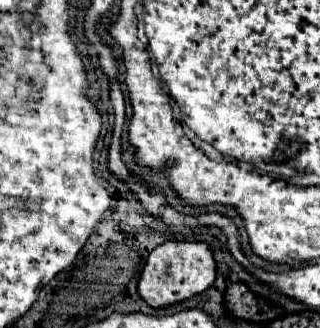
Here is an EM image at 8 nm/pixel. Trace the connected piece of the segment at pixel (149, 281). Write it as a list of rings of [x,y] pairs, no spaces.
[[[165,241],[151,251],[143,267],[139,295],[151,307],[163,307],[205,291],[207,287],[213,285],[215,277],[217,261],[213,257],[213,249],[205,241]]]

